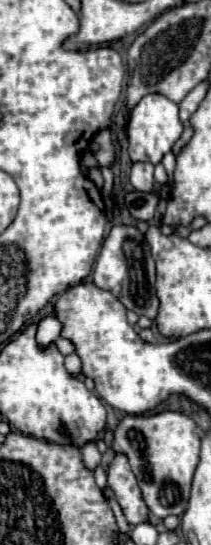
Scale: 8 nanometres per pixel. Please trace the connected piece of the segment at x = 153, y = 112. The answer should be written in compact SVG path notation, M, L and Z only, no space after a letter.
M153 93L143 97L129 115L127 123L127 137L129 137L129 157L131 161L149 161L149 163L159 163L165 153L171 151L175 141L181 137L183 125L179 121L179 107L171 99Z

